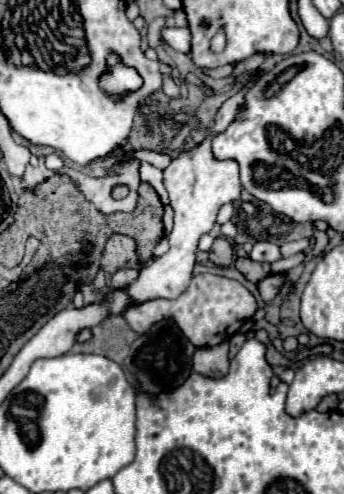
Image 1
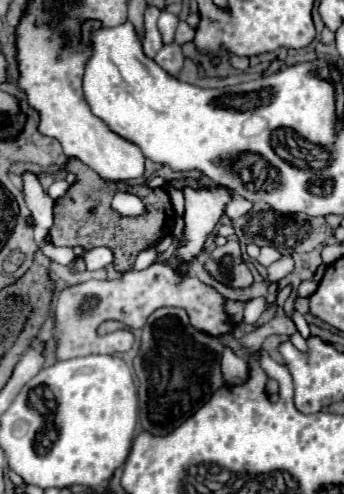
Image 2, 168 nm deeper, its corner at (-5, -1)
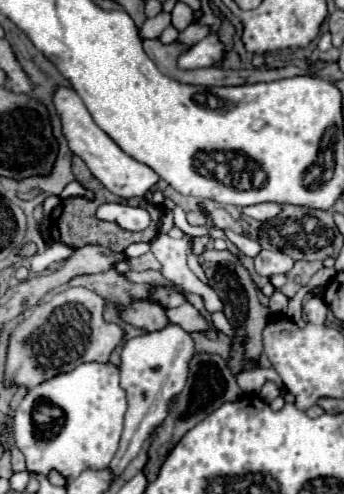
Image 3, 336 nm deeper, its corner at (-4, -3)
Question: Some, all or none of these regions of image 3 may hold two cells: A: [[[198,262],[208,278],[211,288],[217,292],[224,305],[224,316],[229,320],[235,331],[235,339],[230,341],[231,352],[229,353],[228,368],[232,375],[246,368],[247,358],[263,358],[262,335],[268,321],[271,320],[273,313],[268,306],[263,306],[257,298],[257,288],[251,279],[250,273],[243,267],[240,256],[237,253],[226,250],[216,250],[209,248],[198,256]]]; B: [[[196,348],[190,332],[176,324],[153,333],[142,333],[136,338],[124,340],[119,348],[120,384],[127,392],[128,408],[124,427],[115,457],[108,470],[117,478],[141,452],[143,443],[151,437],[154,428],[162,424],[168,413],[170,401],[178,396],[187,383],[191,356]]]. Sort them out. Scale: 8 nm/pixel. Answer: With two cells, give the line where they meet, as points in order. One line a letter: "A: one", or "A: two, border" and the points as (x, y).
A: one
B: one

